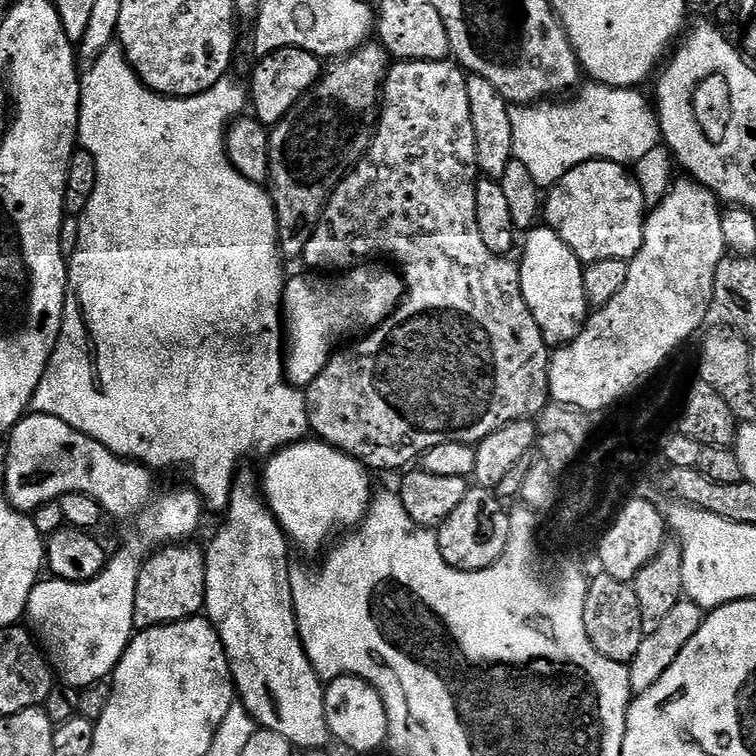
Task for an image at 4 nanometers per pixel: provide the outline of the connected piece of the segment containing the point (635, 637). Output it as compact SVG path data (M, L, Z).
M603 574L593 575L584 603L584 625L598 654L619 664L632 661L646 634L642 630L642 613L638 611L638 594L634 594L631 583Z

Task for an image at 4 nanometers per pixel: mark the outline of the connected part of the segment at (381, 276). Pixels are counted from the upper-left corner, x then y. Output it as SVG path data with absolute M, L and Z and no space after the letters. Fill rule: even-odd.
M364 262L353 267L345 280L331 284L328 280L311 280L308 276L296 276L287 281L284 290L283 315L286 317L286 375L289 384L304 390L326 370L326 362L330 362L333 352L345 343L344 336L352 336L355 332L367 333L383 322L404 298L404 281L391 267L379 268L379 263Z

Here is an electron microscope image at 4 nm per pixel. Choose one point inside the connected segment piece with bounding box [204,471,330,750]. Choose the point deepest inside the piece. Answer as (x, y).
(249, 600)

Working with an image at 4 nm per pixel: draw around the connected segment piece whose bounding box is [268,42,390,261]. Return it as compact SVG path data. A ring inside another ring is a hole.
M369 42L349 52L343 58L336 58L331 61L332 64L323 69L320 73L320 79L317 80L315 86L312 87L300 101L291 108L291 110L281 118L270 132L270 174L268 175L268 184L270 185L270 195L272 197L272 205L276 211L276 225L278 226L278 242L280 243L280 254L285 261L299 261L306 250L306 242L310 242L310 234L314 234L316 223L320 221L322 210L326 206L328 196L332 190L339 186L341 178L349 170L354 167L366 154L366 150L370 146L372 137L376 135L376 122L380 119L380 110L382 107L382 93L384 90L384 77L388 75L390 67L390 57L379 43Z

